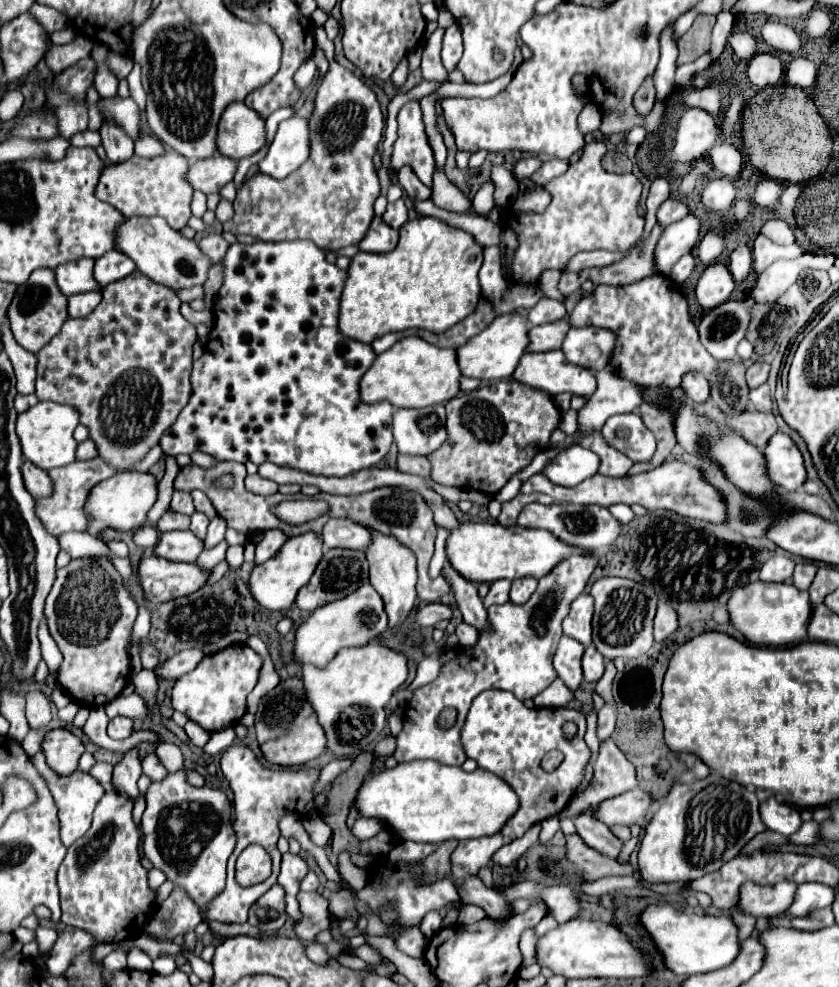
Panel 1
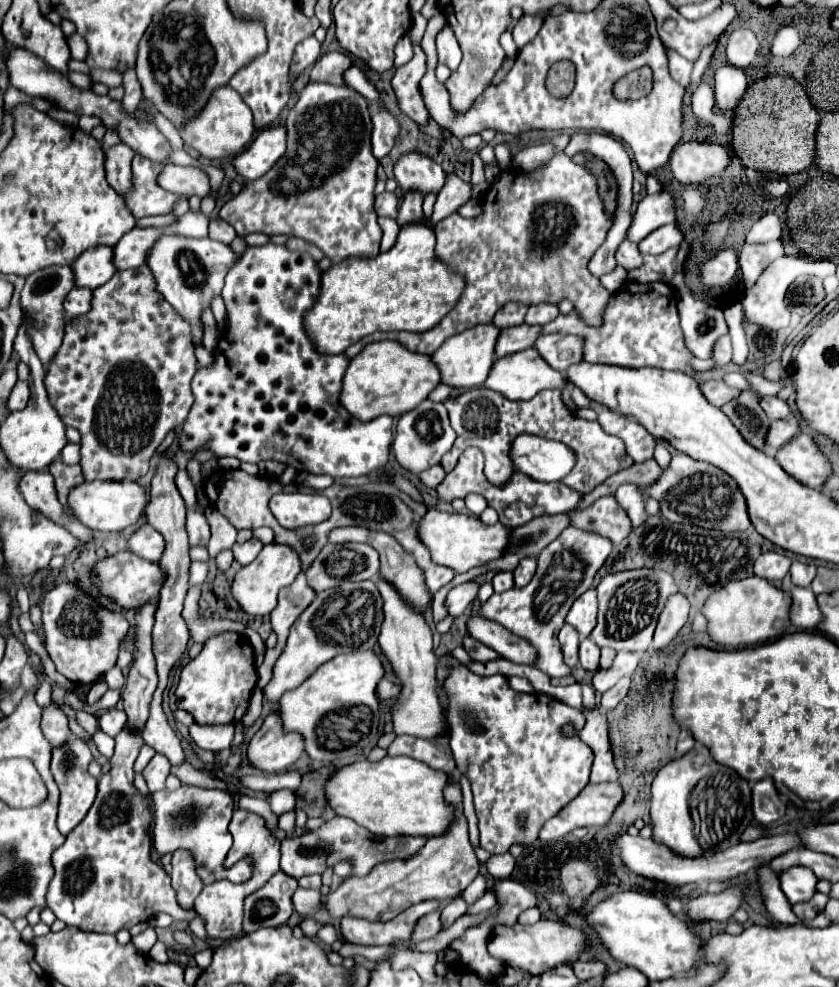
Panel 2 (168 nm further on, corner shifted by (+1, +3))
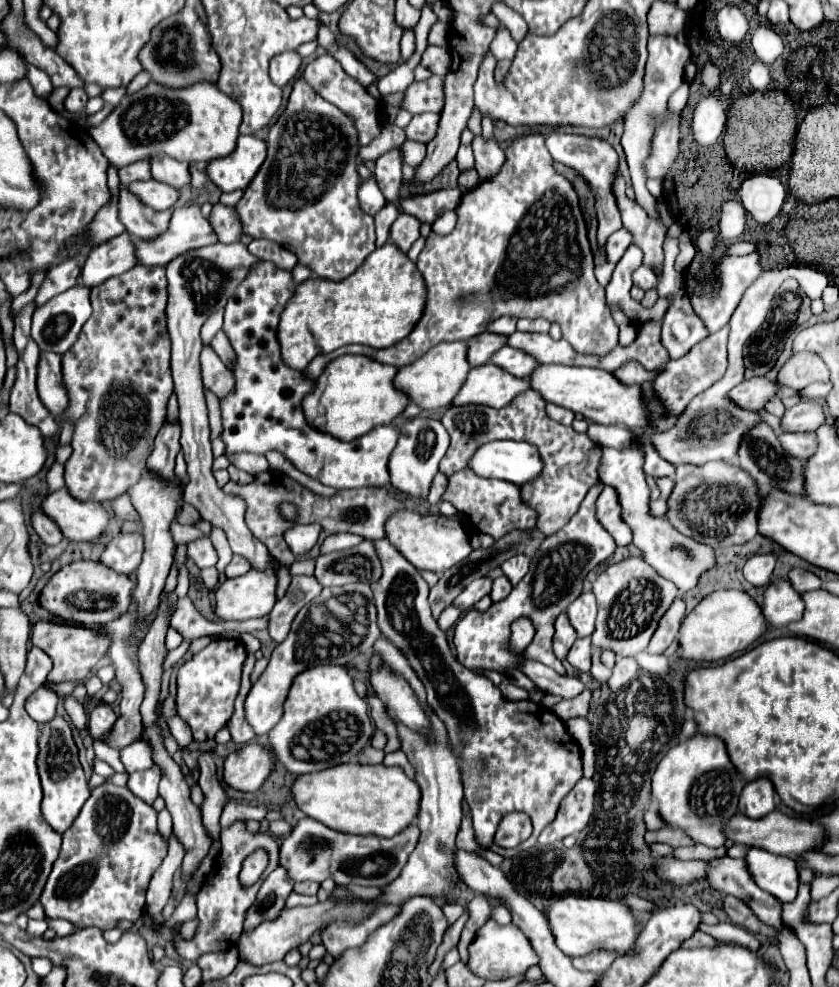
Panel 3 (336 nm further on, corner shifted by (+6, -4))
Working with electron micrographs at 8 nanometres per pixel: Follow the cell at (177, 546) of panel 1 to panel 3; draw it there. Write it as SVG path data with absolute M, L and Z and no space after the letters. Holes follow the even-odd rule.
M138 533L114 535L100 555L100 563L120 575L130 575L142 561L142 537Z

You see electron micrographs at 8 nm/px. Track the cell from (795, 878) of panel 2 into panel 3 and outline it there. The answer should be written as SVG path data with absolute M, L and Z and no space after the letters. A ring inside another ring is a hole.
M752 847L744 859L754 883L762 891L768 891L782 903L794 899L798 891L798 871L796 861L792 857L774 855L758 847Z

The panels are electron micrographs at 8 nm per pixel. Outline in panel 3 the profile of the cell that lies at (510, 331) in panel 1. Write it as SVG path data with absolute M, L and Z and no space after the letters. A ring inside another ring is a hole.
M438 343L430 351L426 351L420 359L410 365L398 367L392 385L408 397L410 403L416 403L422 411L432 411L440 407L448 407L458 393L458 387L466 381L470 371L470 363L466 361L466 343Z

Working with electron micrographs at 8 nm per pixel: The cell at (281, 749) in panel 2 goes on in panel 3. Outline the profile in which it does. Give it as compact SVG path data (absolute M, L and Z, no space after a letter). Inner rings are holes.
M250 745L230 753L224 761L224 783L238 791L256 791L268 777L276 759L268 747Z

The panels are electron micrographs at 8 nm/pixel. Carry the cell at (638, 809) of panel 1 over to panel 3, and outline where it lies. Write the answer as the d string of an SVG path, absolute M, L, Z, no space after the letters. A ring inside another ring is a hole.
M582 777L572 787L572 791L562 799L554 821L544 827L544 831L538 837L538 843L548 846L554 841L562 841L568 835L580 833L588 825L588 819L592 817L594 795L596 795L594 781Z

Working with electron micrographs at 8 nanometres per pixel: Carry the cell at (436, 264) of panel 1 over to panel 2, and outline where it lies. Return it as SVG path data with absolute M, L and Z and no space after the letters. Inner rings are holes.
M423 222L401 226L395 246L383 254L377 254L375 258L347 258L341 264L331 266L327 272L323 272L321 284L323 296L319 298L319 304L315 304L315 308L307 314L305 322L319 352L327 354L341 354L345 348L349 348L363 336L373 334L375 330L431 330L443 320L445 314L455 308L465 290L465 278L459 272L449 270L447 264L437 258L435 232Z

